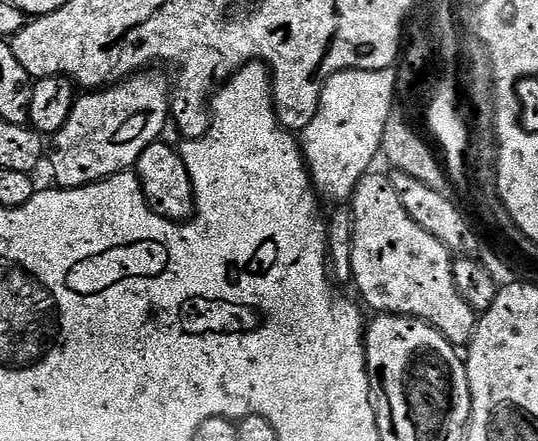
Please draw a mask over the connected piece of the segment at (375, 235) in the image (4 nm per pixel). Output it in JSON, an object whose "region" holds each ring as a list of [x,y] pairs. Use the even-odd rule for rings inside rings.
{"region":[[[368,174],[355,188],[353,197],[353,239],[351,242],[351,274],[353,284],[359,287],[363,295],[362,303],[372,308],[375,314],[390,314],[393,316],[409,316],[424,320],[431,324],[451,344],[466,346],[471,342],[475,332],[477,314],[461,298],[453,278],[452,249],[446,248],[429,230],[421,230],[413,218],[401,206],[401,198],[393,190],[390,179],[386,175]]]}

